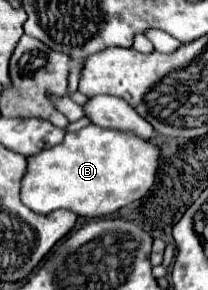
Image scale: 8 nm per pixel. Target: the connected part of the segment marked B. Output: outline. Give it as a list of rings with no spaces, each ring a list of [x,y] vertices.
[[[90,124],[78,132],[66,132],[60,144],[28,156],[20,198],[36,214],[50,214],[64,208],[82,218],[110,216],[122,206],[140,200],[150,190],[158,156],[158,146],[148,140]]]

